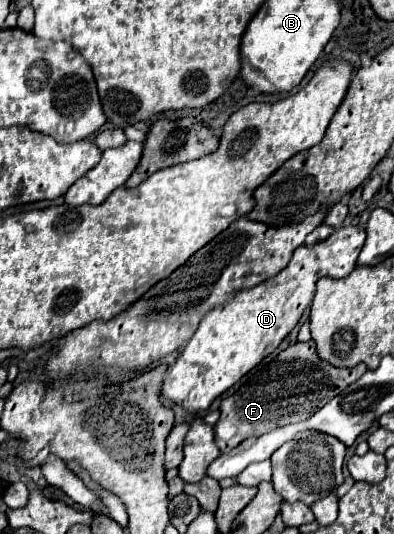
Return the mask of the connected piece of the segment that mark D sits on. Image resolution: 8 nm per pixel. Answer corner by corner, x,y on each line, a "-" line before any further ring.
341,227
335,229
327,241
315,243
315,245
301,245
295,249
289,265
275,277
251,287
251,289
243,289
239,291
239,295
235,295
235,299
227,301
223,307
215,307
215,311
209,311
203,319
203,323
199,323
193,339
185,345
185,349
179,353
177,361
167,369
165,373
165,381
161,385
161,395
169,401
173,401
175,405
183,407
189,415
193,415
193,421
189,425
189,431
185,435
185,445
183,445
183,461
179,465
179,477
187,483
195,483
199,479
205,477
205,469
207,465
219,455
219,447
215,445
213,439
213,427
207,425
203,421
203,417
199,415
199,411
209,409
209,405
221,395
225,393
229,387
233,387
245,373
249,373
257,363
261,363
263,357
267,357
269,353
273,353
279,343
291,333
291,329
297,325
299,317
303,315
305,307
311,303
313,293
315,293
315,283
319,281
319,277
329,275
329,277
345,277
355,269
355,261
357,255
361,251
365,243
365,231
361,227

